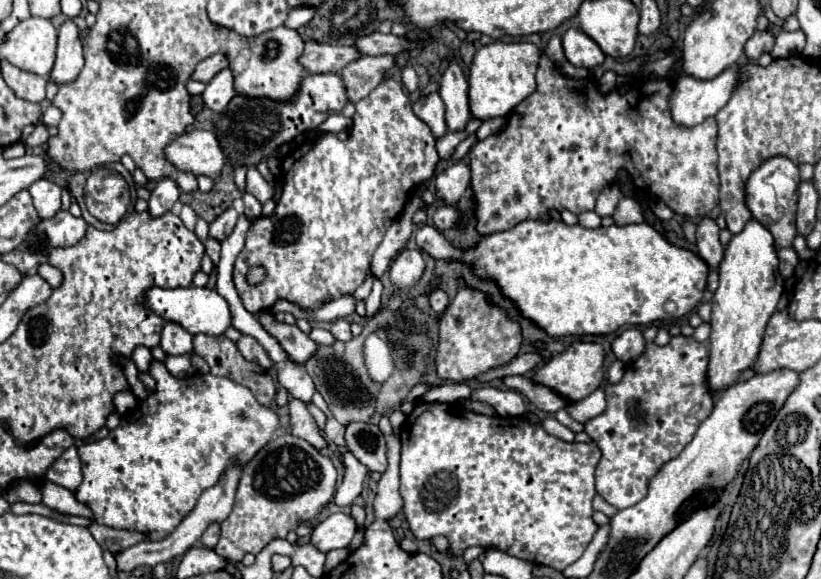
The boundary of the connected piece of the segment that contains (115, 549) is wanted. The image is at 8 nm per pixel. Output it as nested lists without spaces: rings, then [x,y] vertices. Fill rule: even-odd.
[[[92,522],[88,526],[88,530],[92,532],[92,536],[96,538],[96,542],[112,552],[112,554],[118,554],[134,544],[138,544],[140,540],[144,540],[144,534],[138,534],[138,532],[128,532],[128,530],[116,530],[116,528],[110,528],[110,526],[102,526],[102,524],[96,524]]]

